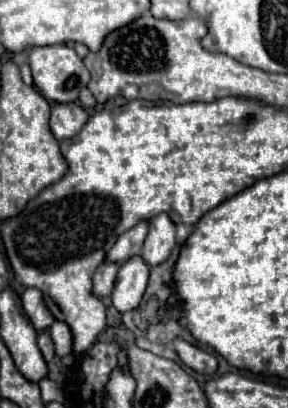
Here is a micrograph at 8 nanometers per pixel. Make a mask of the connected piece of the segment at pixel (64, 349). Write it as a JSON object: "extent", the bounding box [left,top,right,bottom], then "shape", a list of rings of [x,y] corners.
{"extent":[52,322,72,356],"shape":[[[54,322],[52,328],[52,340],[54,340],[54,346],[56,346],[56,354],[58,356],[68,356],[72,354],[72,334],[70,334],[70,328],[68,324],[64,322]]]}

